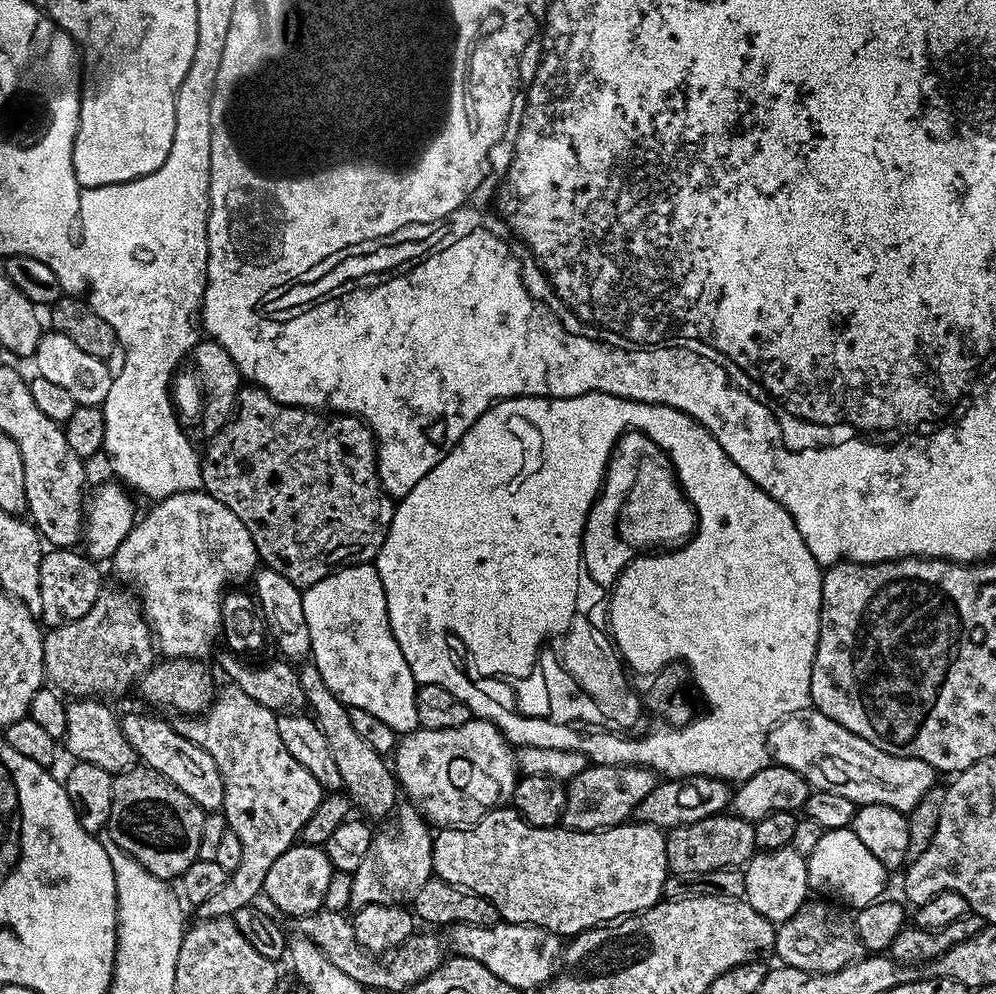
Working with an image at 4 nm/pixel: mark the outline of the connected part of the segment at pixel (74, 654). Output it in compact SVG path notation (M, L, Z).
M120 590L124 592L108 592L101 591L99 598L94 602L94 606L90 606L90 610L86 610L86 614L82 614L82 618L78 618L69 624L63 624L57 628L48 628L44 632L44 674L47 683L56 690L57 693L65 694L69 692L72 698L108 698L104 696L122 696L139 681L144 671L151 668L154 663L154 641L152 639L152 631L148 629L148 622L144 618L144 613L140 611L139 599L131 591Z

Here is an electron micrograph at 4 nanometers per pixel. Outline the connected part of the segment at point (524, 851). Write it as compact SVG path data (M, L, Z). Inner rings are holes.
M511 806L495 808L481 818L477 824L461 826L459 828L441 828L432 838L432 871L435 879L445 880L459 888L465 888L468 892L478 894L490 902L500 912L501 921L510 924L532 924L535 928L545 928L547 932L555 932L561 938L577 936L588 928L599 928L619 921L626 916L634 916L637 912L644 912L655 904L661 903L664 895L664 883L670 875L666 862L666 835L653 824L639 822L625 822L613 828L601 828L598 832L575 832L572 828L557 826L555 828L539 828L517 814Z

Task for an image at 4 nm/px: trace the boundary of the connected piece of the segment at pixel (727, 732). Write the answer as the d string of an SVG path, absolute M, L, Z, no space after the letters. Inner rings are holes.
M587 392L587 393L586 393L586 394L582 394L582 395L581 395L581 396L571 396L571 397L570 397L570 398L552 398L552 397L551 397L551 396L518 396L518 397L516 397L516 399L515 399L515 400L502 400L502 401L499 401L499 402L497 402L497 403L495 403L495 404L493 404L493 405L492 405L492 407L490 407L490 408L488 408L488 409L487 409L487 410L486 410L486 411L485 411L485 412L484 412L484 413L482 413L482 415L481 415L481 416L479 416L479 417L478 417L478 419L477 419L477 420L476 420L476 424L475 424L475 425L474 425L474 426L470 426L470 430L466 430L466 434L462 434L462 438L461 438L461 439L460 439L460 441L459 441L459 442L457 442L457 444L456 444L456 446L455 446L455 448L452 448L452 449L450 449L450 450L449 450L449 451L448 451L448 453L447 453L447 454L446 454L446 458L442 458L442 462L438 462L438 466L434 466L434 470L430 470L430 474L426 474L426 478L422 478L422 482L418 482L418 486L414 486L414 490L410 490L410 494L406 494L406 495L405 495L405 496L402 496L402 497L399 497L399 500L398 500L398 503L397 503L397 504L396 504L396 513L395 513L395 514L394 514L394 518L393 518L393 519L392 519L392 521L391 521L391 522L390 522L390 530L389 530L389 531L388 531L388 537L387 537L387 538L386 538L386 542L385 542L385 543L384 543L384 545L383 545L383 546L382 546L382 550L381 550L381 551L380 551L380 553L378 553L378 554L377 554L377 555L376 555L376 559L375 559L375 561L374 561L374 563L375 563L375 565L376 565L376 568L377 568L377 569L378 569L378 571L380 571L380 572L381 572L381 573L382 573L382 575L383 575L383 577L384 577L384 581L383 581L383 582L382 582L382 590L383 590L383 591L384 591L384 593L385 593L385 594L386 594L386 606L387 606L387 607L388 607L388 617L389 617L389 618L390 618L390 630L391 630L391 631L392 631L392 633L393 633L393 634L394 634L394 638L395 638L395 639L396 639L396 641L397 641L397 642L398 642L398 646L402 646L402 658L406 658L406 666L410 666L410 670L411 670L411 671L412 671L412 673L413 673L413 674L414 674L414 678L415 678L415 679L416 679L416 682L417 682L417 685L421 685L421 684L429 684L429 685L430 685L430 686L442 686L442 690L450 690L450 694L454 694L454 695L455 695L455 696L456 696L456 697L458 697L458 698L459 698L459 699L460 699L460 700L461 700L461 702L466 702L466 706L467 706L467 707L468 707L468 709L470 709L470 711L472 711L472 715L473 715L473 717L476 717L476 718L479 718L479 719L481 719L481 720L489 720L489 722L491 722L491 724L497 724L497 725L498 725L498 727L500 727L500 733L502 733L502 735L504 735L504 737L506 737L506 738L507 738L507 739L508 739L508 740L509 740L509 741L510 741L510 742L511 742L511 741L512 741L512 739L514 739L514 738L515 738L515 737L516 737L516 736L522 736L522 738L523 738L523 739L524 739L524 743L523 743L523 746L538 746L538 747L539 747L539 748L570 748L570 749L572 749L572 751L573 751L573 752L583 752L583 753L584 753L584 755L585 755L585 756L587 756L587 757L588 757L588 759L589 759L589 761L591 761L591 763L592 763L592 764L605 764L605 765L606 765L606 766L618 766L618 767L619 767L619 768L621 768L621 767L622 767L622 766L638 766L638 767L639 767L639 768L651 768L651 769L652 769L652 771L653 771L653 772L655 772L655 773L656 773L656 775L657 775L657 777L660 777L660 778L667 778L667 779L669 779L669 780L682 780L682 779L684 779L684 777L685 777L685 776L713 776L713 777L714 777L714 778L718 778L718 779L719 779L719 780L726 780L726 781L729 781L729 782L743 782L743 781L745 781L745 780L749 780L749 778L751 778L751 776L753 776L753 775L754 775L754 774L758 774L758 770L762 770L762 769L763 769L763 768L767 768L767 767L768 767L768 765L769 765L769 763L770 763L770 749L769 749L769 747L768 747L768 733L769 733L769 732L771 732L771 731L772 731L772 729L773 729L773 728L775 728L775 727L776 727L776 725L777 725L777 724L779 724L779 723L780 723L780 721L782 721L782 720L787 720L787 719L788 719L788 717L789 717L789 716L791 716L791 715L793 715L793 714L799 714L799 713L801 713L801 712L803 712L803 711L805 711L805 709L807 709L807 708L808 708L808 707L809 707L809 705L811 705L811 704L812 704L812 695L811 695L811 694L810 694L810 674L811 674L811 673L812 673L812 667L813 667L813 666L814 666L814 658L815 658L815 657L816 657L816 647L817 647L817 646L818 646L818 638L819 638L819 637L820 637L820 603L821 603L821 602L822 602L822 582L823 582L823 581L824 581L824 577L823 577L823 575L822 575L822 566L821 566L821 565L820 565L820 564L819 564L819 562L818 562L818 561L817 561L817 560L816 560L816 559L815 559L815 558L814 558L814 554L810 554L810 550L809 550L809 549L808 549L808 547L807 547L807 546L806 546L806 542L805 542L805 541L804 541L804 539L803 539L803 538L802 538L802 534L798 534L798 526L797 526L797 525L796 525L796 523L795 523L795 522L794 522L794 518L793 518L793 517L792 517L792 516L791 516L791 514L790 514L790 513L788 513L788 511L787 511L787 510L785 510L785 509L784 509L784 507L782 507L782 505L780 505L780 503L778 503L778 501L776 501L776 500L775 500L775 499L774 499L774 498L770 498L770 494L766 494L766 490L762 490L762 489L761 489L761 488L759 488L759 486L758 486L758 485L756 485L756 484L755 484L755 483L754 483L754 482L753 482L753 481L752 481L752 480L751 480L751 478L749 478L749 477L748 477L748 475L746 475L746 473L745 473L745 472L744 472L744 471L742 471L742 470L741 470L741 468L739 468L739 466L737 466L737 465L736 465L736 464L735 464L735 462L733 462L733 461L732 461L732 459L730 459L730 458L729 458L729 457L728 457L728 455L727 455L727 454L726 454L726 450L722 450L722 446L718 446L718 442L717 442L717 441L716 441L716 440L715 440L715 439L714 439L714 438L713 438L713 437L712 437L712 435L711 435L711 434L709 434L709 433L708 433L708 432L707 432L707 431L706 431L706 430L705 430L705 428L704 428L704 427L703 427L703 426L701 426L701 425L700 425L700 424L699 424L699 423L698 423L698 422L697 422L697 421L696 421L696 420L695 420L695 419L694 419L694 418L690 418L690 417L689 417L689 416L688 416L688 415L687 415L687 414L686 414L686 413L685 413L685 412L680 412L680 411L679 411L679 410L677 410L677 408L671 408L671 407L670 407L670 406L666 406L666 405L665 405L665 404L656 404L656 405L651 405L651 404L637 404L637 403L635 403L635 402L630 402L630 401L628 401L628 400L627 400L627 399L626 399L626 398L622 398L622 397L621 397L621 396L615 396L615 395L614 395L614 394L606 394L606 393L605 393L605 392ZM639 424L640 424L640 425L641 425L641 426L642 426L642 427L643 427L643 428L644 428L644 429L646 429L646 431L647 431L647 433L651 433L651 437L655 437L655 439L656 439L656 440L660 440L660 443L661 443L661 444L662 444L662 450L664 450L664 452L671 452L671 453L673 453L673 454L674 454L674 458L675 458L675 459L677 459L677 461L678 461L678 463L679 463L679 470L680 470L680 471L681 471L681 472L680 472L680 478L682 478L682 482L684 482L684 496L686 496L686 497L688 497L688 500L689 500L689 502L691 502L691 503L692 503L692 515L693 515L693 517L695 517L695 519L696 519L696 520L697 520L697 521L698 521L698 520L699 520L699 519L700 519L700 525L698 525L698 526L697 526L697 528L696 528L696 537L694 537L694 538L693 538L693 540L692 540L692 541L690 541L690 542L689 542L689 544L688 544L688 545L686 545L686 546L685 546L685 548L684 548L684 545L683 545L683 546L680 546L680 547L677 547L677 549L676 549L676 551L675 551L675 552L664 552L664 553L663 553L663 554L643 554L643 555L639 555L639 556L637 556L637 557L636 557L636 559L635 559L635 560L633 560L633 561L632 561L632 562L631 562L631 563L627 563L627 562L622 562L622 554L620 554L620 564L618 564L618 570L614 570L614 572L610 572L610 574L608 574L608 572L604 572L604 570L602 570L602 572L596 572L596 574L598 574L598 576L594 576L594 574L592 574L592 570L590 570L590 566L588 566L588 550L586 550L586 544L588 544L588 542L586 542L586 538L588 538L588 526L584 526L584 524L582 524L582 520L584 520L584 514L586 514L586 512L588 512L588 510L586 510L586 508L588 508L588 504L590 504L590 498L592 498L592 496L594 496L594 492L596 492L596 486L598 486L598 480L606 480L606 470L608 470L608 462L610 462L610 458L608 458L608 450L609 450L609 445L610 445L610 444L612 444L612 439L614 439L614 438L615 438L615 436L616 436L616 435L617 435L617 434L620 434L620 433L621 433L621 431L622 431L622 429L624 429L624 428L625 428L625 427L628 427L628 428L633 428L633 427L635 427L635 426L638 426L638 425L639 425ZM580 596L600 596L600 598L598 598L598 600L596 600L596 604L609 604L609 605L610 605L610 631L611 631L611 634L612 634L612 638L613 638L613 640L615 640L615 642L616 642L616 646L617 646L617 649L618 649L618 651L619 651L619 653L620 653L620 655L621 655L621 657L622 657L622 659L623 659L623 661L624 661L624 663L625 663L625 665L627 665L627 667L628 667L628 668L629 668L629 669L631 669L631 671L632 671L632 672L633 672L633 673L635 673L635 672L634 672L634 671L636 671L636 672L649 672L649 674L655 674L655 673L658 673L658 672L660 672L660 671L662 671L662 670L663 670L663 669L664 669L664 668L665 668L665 666L666 666L666 665L668 665L668 664L674 664L674 663L677 663L677 662L683 662L683 663L685 663L685 664L687 664L687 665L688 665L688 671L689 671L689 673L690 673L690 676L691 676L691 679L692 679L692 680L693 680L693 681L695 681L695 683L696 683L696 684L697 684L697 685L700 685L700 684L704 684L704 700L705 700L705 702L706 702L706 703L708 703L708 704L709 704L709 708L708 708L708 713L706 713L706 714L705 714L705 716L700 716L700 715L697 715L697 716L696 716L696 717L695 717L695 718L693 718L693 719L691 719L691 720L689 720L689 721L688 721L688 723L687 723L687 724L685 724L685 725L683 725L683 726L680 726L680 727L676 727L676 726L668 726L668 727L665 727L665 729L666 729L666 730L665 730L665 732L656 732L656 733L654 733L654 734L653 734L653 736L632 736L632 735L636 735L636 734L632 734L632 733L635 733L635 732L636 732L636 731L637 731L637 728L638 728L638 726L636 726L636 725L635 725L635 724L622 724L622 722L618 722L618 720L616 720L616 718L610 718L610 714L606 714L606 713L604 713L604 712L602 712L602 708L598 708L598 701L596 701L596 698L594 698L594 694L592 694L592 700L590 700L590 694L588 694L588 692L586 692L586 690L584 690L584 688L586 688L586 686L584 686L584 684L582 684L582 682L580 682L580 678L578 678L578 676L576 676L576 674L572 674L572 670L570 670L570 668L568 668L568 664L566 664L566 642L568 642L568 638L570 638L570 634L572 634L572 632L574 632L574 626L576 626L576 620L578 620L578 618L582 618L582 620L584 620L584 624L589 624L589 620L588 620L588 606L584 606L584 608L580 608ZM540 724L545 724L545 726L546 726L546 727L548 727L548 729L546 729L546 730L545 730L545 732L544 732L544 733L542 733L542 734L541 734L541 736L540 736Z

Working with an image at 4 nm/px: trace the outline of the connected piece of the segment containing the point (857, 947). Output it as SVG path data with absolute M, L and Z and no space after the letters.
M824 898L805 900L794 915L777 927L774 949L777 961L814 974L830 974L834 970L842 970L842 966L850 966L850 962L865 955L866 949L858 938L855 919L847 914L839 903Z

